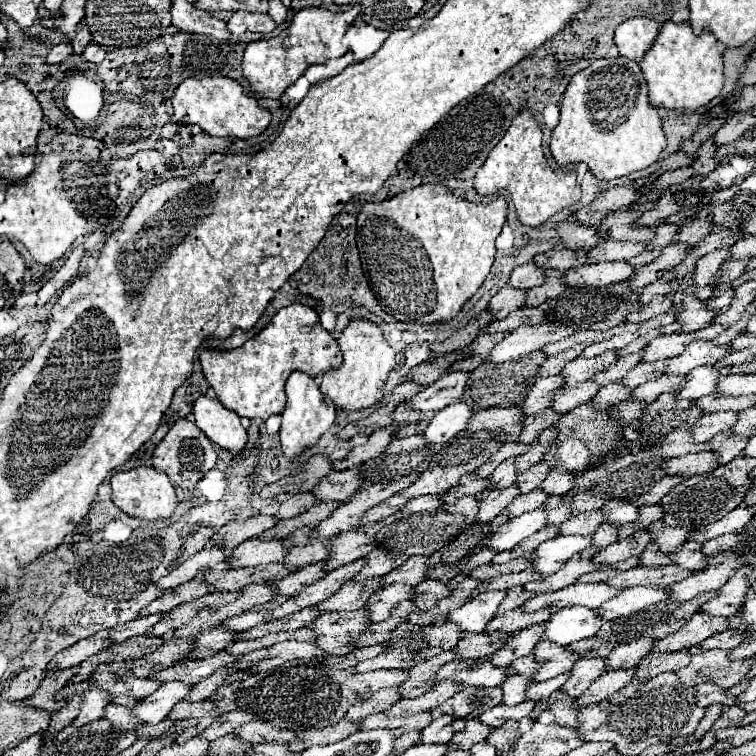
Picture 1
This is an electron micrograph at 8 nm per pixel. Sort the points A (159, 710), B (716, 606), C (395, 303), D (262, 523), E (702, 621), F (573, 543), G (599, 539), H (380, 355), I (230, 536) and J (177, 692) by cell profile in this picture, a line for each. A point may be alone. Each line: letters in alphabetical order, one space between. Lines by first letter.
A J
B
C
D I
E
F
G
H

